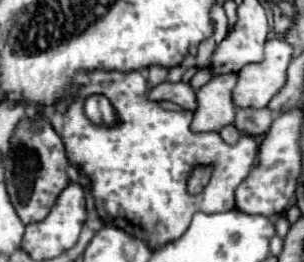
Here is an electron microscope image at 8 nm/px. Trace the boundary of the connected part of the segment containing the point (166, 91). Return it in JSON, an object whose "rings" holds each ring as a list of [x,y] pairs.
{"rings":[[[163,82],[149,92],[149,100],[155,100],[155,102],[157,100],[169,100],[169,102],[179,104],[183,110],[191,110],[191,112],[197,108],[195,90],[185,82],[177,82],[177,84]]]}

